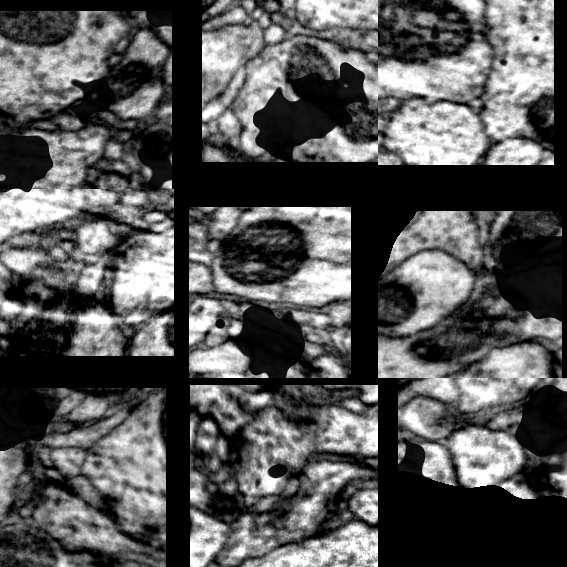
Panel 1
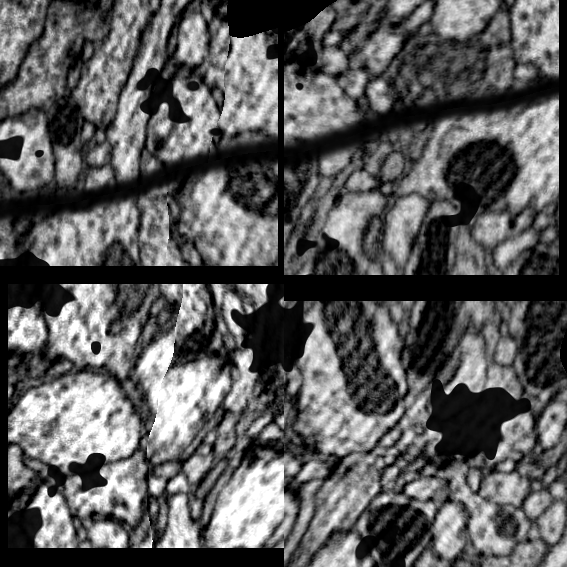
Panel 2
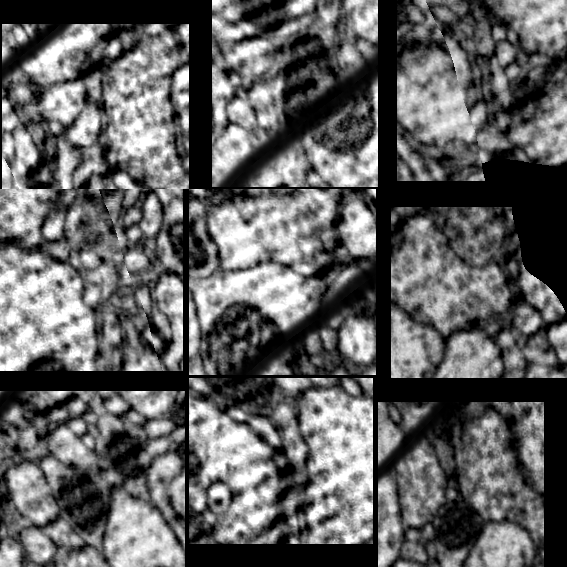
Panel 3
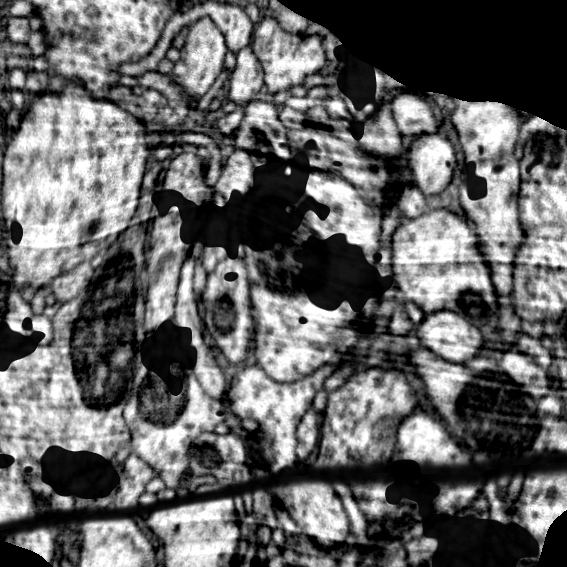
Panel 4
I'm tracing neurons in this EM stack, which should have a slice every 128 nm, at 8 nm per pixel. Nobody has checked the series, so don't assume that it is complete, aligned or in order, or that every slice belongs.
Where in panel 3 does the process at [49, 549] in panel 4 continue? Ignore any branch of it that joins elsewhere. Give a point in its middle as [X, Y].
[29, 491]

